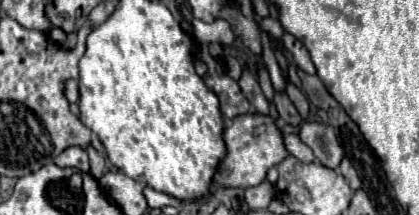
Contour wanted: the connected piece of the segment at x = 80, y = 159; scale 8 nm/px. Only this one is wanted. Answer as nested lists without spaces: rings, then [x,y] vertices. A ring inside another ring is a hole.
[[[68,147],[66,151],[62,151],[62,155],[58,155],[58,157],[54,159],[54,163],[56,163],[58,167],[76,167],[76,169],[80,169],[80,171],[84,171],[84,173],[90,171],[88,155],[86,155],[86,151],[80,149],[80,147]]]

